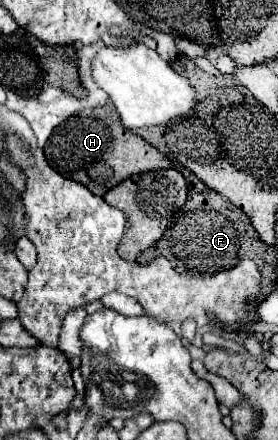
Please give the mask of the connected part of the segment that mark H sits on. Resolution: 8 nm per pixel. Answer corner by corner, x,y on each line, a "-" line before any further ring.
97,106
71,116
55,128
43,152
49,164
59,174
81,182
97,196
103,196
107,190
111,190
133,174
171,166
171,160
163,156
157,148
153,148
141,136
123,128
123,124
119,122
119,114
113,106

